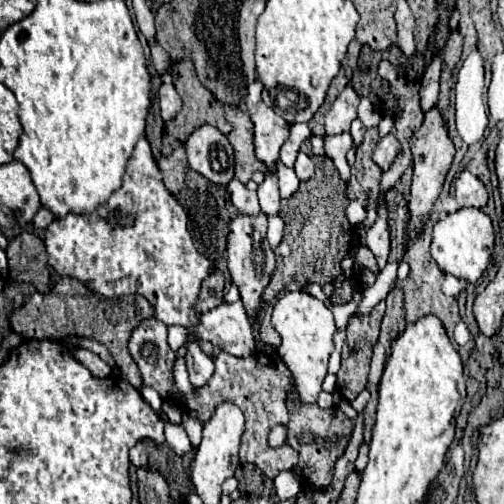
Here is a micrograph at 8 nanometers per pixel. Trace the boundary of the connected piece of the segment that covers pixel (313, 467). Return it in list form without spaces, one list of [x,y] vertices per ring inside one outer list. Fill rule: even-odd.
[[[286,399],[286,407],[290,413],[288,427],[288,443],[300,453],[298,471],[300,475],[314,487],[326,487],[332,481],[334,465],[338,457],[342,457],[350,437],[352,437],[352,419],[348,419],[338,407],[320,409],[318,405],[294,405],[290,399]]]

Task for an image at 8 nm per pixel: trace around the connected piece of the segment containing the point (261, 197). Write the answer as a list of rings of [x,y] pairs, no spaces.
[[[276,173],[266,175],[266,179],[258,185],[258,201],[260,201],[260,209],[266,215],[278,215],[280,213],[280,193],[278,193]]]

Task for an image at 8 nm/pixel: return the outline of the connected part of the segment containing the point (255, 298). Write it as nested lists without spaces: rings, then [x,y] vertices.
[[[236,215],[234,219],[230,219],[228,223],[228,269],[230,269],[230,277],[232,283],[238,285],[240,289],[240,297],[246,305],[246,311],[250,313],[250,319],[256,319],[258,309],[260,309],[260,297],[264,287],[270,283],[270,277],[274,273],[276,267],[276,257],[272,247],[266,241],[266,227],[268,227],[268,217],[266,215]]]

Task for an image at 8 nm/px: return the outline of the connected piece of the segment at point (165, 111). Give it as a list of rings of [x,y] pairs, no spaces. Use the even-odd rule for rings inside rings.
[[[162,85],[160,93],[158,93],[158,101],[160,101],[160,107],[162,107],[162,119],[164,121],[174,119],[176,113],[180,111],[180,107],[182,107],[182,99],[176,93],[174,85]]]

